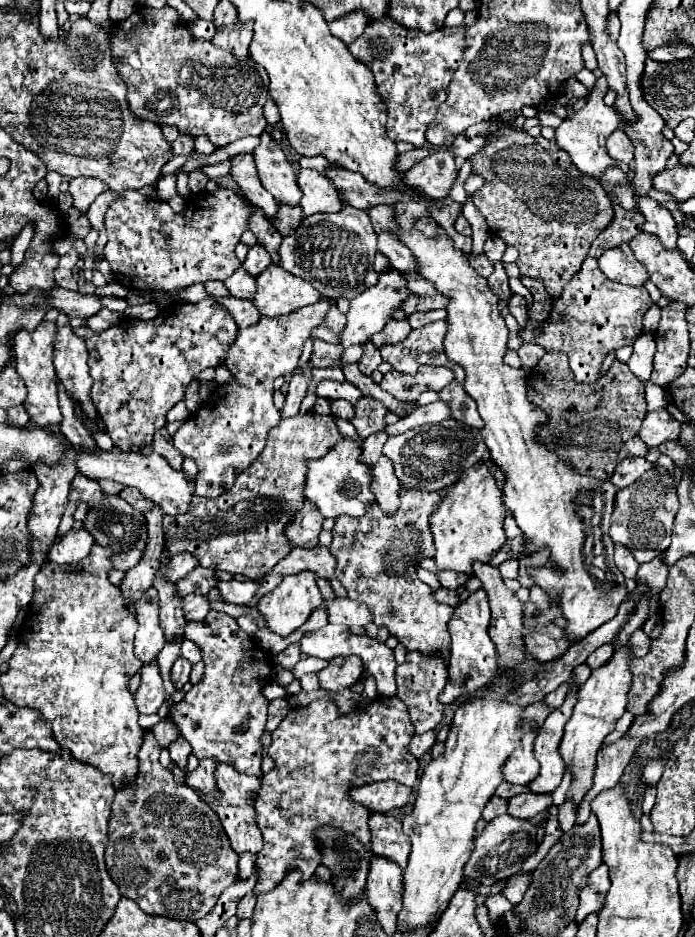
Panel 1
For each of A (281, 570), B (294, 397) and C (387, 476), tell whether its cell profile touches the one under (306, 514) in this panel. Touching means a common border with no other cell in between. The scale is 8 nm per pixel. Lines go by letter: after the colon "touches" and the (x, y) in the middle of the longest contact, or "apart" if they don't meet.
A: touches (305, 547)
B: apart
C: apart

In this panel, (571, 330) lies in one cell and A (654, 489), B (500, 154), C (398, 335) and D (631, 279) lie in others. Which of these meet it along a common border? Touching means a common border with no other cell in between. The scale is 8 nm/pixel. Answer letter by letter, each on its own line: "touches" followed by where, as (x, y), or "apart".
A: apart
B: touches (587, 253)
C: apart
D: touches (610, 278)

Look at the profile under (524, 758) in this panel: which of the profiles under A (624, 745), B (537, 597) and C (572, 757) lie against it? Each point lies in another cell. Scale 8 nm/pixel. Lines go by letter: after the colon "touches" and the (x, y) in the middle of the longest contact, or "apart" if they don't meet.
A: apart
B: apart
C: apart

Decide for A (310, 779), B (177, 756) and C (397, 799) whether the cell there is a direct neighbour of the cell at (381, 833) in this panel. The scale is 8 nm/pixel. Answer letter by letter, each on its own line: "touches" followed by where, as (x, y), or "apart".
A: touches (368, 829)
B: apart
C: touches (379, 811)

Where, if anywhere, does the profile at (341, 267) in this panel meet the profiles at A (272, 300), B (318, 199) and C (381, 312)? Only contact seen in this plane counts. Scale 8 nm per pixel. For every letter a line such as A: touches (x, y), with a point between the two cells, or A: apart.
A: touches (303, 279)
B: touches (327, 212)
C: touches (368, 288)

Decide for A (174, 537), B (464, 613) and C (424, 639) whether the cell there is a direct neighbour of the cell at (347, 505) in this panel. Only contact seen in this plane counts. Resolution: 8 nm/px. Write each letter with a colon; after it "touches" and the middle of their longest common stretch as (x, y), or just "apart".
A: touches (311, 460)
B: apart
C: touches (355, 517)

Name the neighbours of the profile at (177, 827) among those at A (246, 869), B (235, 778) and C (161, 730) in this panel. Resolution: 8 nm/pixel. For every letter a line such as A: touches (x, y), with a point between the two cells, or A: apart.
A: touches (237, 867)
B: touches (220, 824)
C: touches (155, 738)

